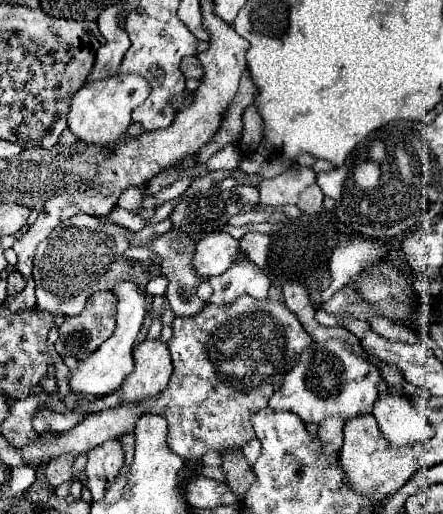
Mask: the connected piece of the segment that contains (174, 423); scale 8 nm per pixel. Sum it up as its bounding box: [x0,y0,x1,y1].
[22,296,312,467]

